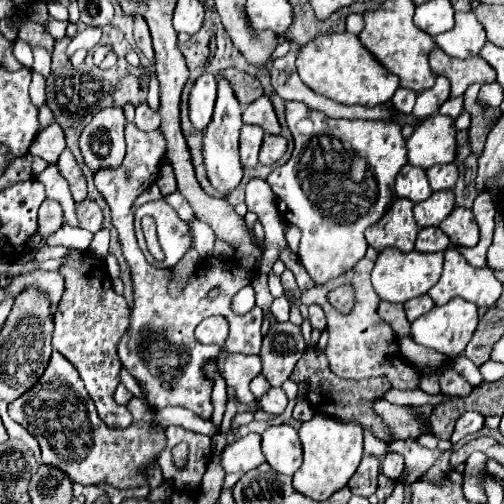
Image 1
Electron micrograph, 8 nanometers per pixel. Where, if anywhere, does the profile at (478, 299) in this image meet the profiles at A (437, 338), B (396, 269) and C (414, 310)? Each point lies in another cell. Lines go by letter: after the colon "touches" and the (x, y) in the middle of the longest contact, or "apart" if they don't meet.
A: touches (461, 298)
B: touches (440, 273)
C: touches (431, 298)

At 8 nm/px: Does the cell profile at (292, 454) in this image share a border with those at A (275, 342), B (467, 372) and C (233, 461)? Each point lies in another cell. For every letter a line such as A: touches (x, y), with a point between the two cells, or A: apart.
A: apart
B: apart
C: touches (261, 450)

